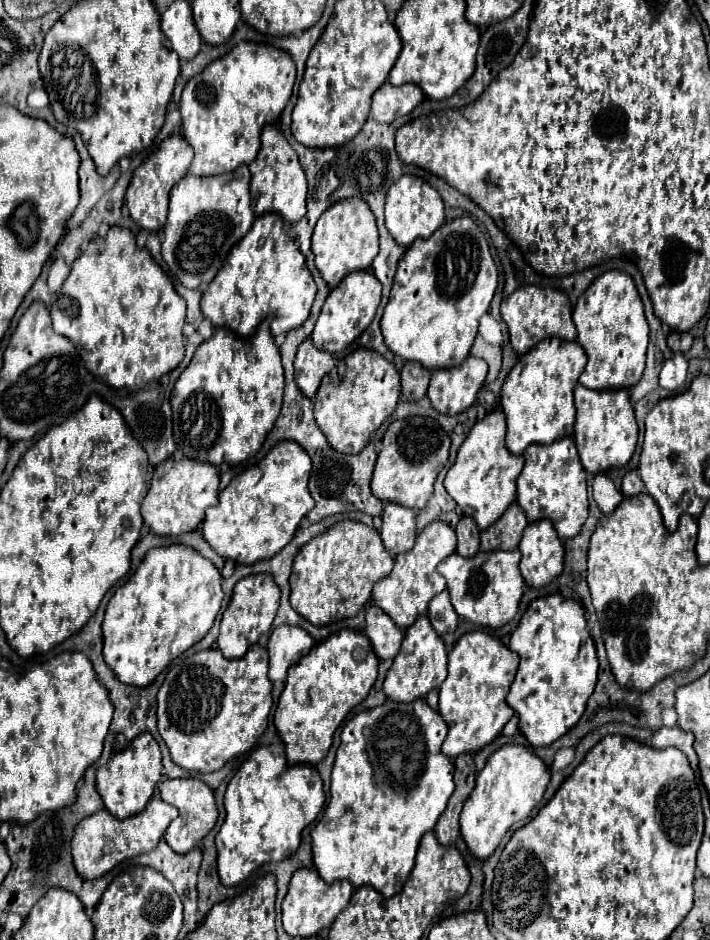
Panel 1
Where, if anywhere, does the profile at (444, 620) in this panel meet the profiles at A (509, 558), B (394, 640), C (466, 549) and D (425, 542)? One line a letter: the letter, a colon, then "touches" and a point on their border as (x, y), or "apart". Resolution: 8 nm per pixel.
A: touches (452, 604)
B: apart
C: apart
D: touches (432, 599)

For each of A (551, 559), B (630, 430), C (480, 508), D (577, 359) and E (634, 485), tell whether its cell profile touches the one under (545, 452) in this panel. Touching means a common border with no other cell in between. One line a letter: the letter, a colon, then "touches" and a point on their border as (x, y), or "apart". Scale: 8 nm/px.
A: touches (552, 524)
B: touches (578, 456)
C: touches (518, 477)
D: touches (546, 443)
E: apart

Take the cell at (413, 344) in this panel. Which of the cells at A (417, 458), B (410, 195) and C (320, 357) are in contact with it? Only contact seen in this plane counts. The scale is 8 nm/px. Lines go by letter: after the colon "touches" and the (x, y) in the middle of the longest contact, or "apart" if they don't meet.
A: apart
B: touches (428, 237)
C: apart

